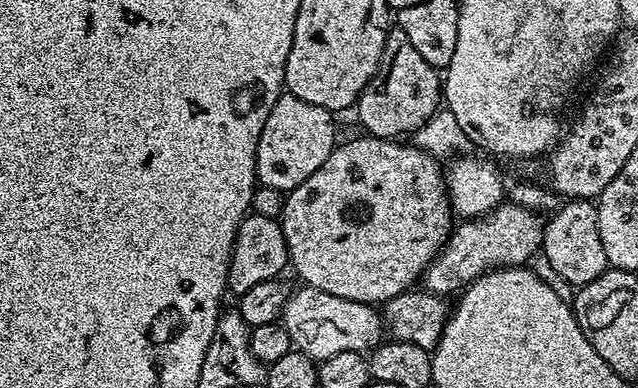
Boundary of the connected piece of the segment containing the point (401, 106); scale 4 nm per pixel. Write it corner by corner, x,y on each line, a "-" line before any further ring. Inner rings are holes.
388,29
377,72
361,92
357,103
359,122
367,129
364,131
376,138
399,140
402,134
414,135
415,130
421,128
440,106
440,71
422,59
417,48
409,44
409,36
405,36
403,30

